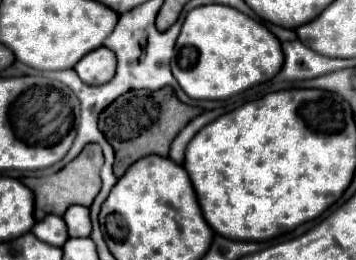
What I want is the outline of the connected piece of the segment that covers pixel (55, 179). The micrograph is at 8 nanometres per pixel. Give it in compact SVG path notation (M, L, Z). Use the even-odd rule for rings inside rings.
M89 143L69 165L65 165L59 173L47 175L47 177L23 177L21 181L33 191L35 195L35 221L41 221L45 215L53 213L63 217L65 209L71 205L83 205L89 207L95 199L95 195L101 189L101 177L99 171L103 167L103 153L97 143Z

